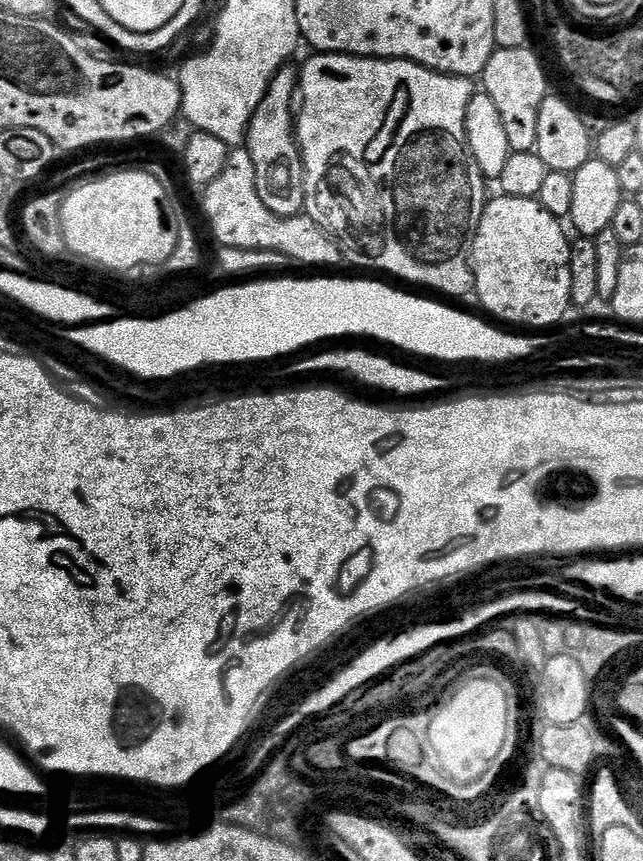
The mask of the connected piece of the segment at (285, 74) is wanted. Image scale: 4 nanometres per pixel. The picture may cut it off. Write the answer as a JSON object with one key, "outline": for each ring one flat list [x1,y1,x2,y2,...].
{"outline":[[292,66,281,68,279,74,270,82,262,102,258,102,258,110,254,110,254,118,248,124,246,147,254,162,254,174,258,186,258,198,266,202,270,210,279,216,298,216,305,211,304,199,310,196,306,187,304,159,300,156,300,145,296,142,294,131,294,101,298,96,298,72]]}

